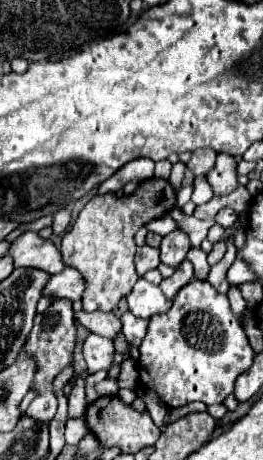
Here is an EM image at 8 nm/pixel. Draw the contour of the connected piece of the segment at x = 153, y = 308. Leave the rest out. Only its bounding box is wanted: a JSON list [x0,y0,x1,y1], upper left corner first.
[126,278,172,318]

